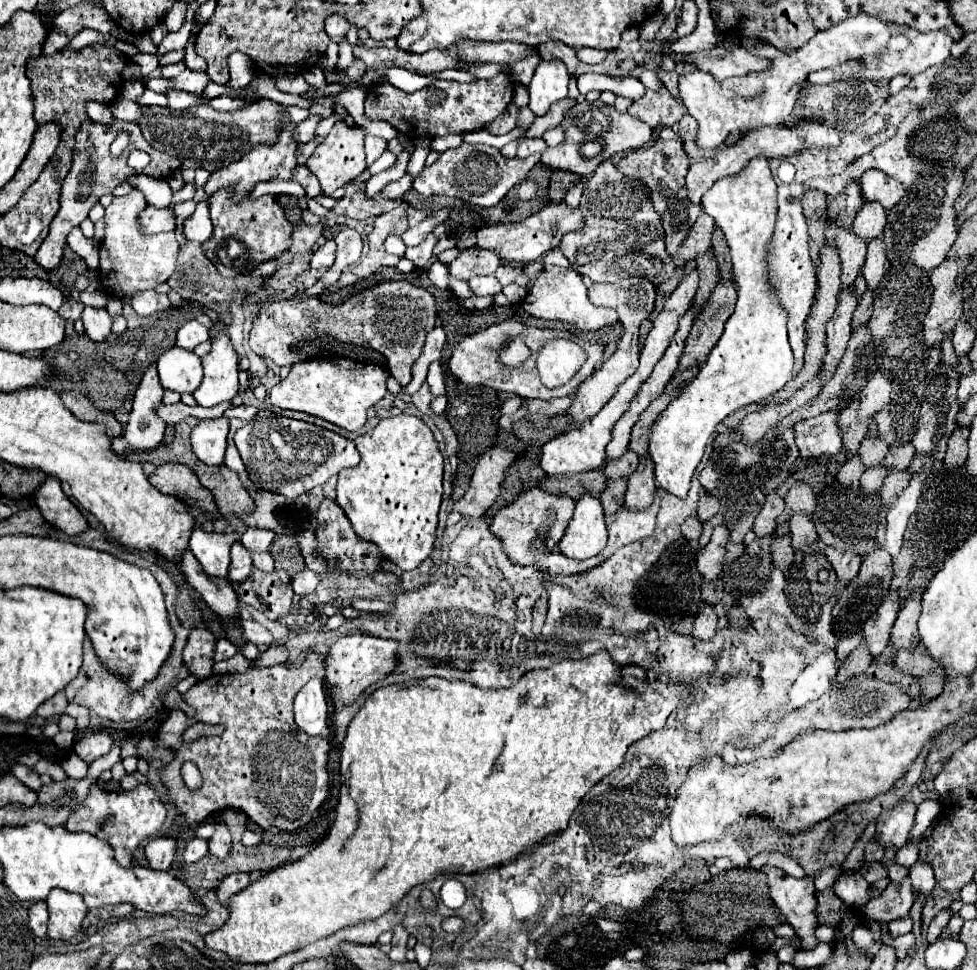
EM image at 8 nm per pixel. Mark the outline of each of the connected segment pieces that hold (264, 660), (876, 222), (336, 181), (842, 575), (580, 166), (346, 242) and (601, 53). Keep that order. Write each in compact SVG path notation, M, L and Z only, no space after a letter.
M271 646L269 650L265 650L263 654L259 654L259 658L253 662L255 666L277 666L277 664L285 664L287 662L287 648L285 646Z
M865 202L865 206L857 212L853 222L853 232L871 242L883 236L883 226L887 222L887 214L883 214L883 206L875 206L875 202Z
M339 121L331 128L329 136L311 154L307 168L319 178L321 190L323 190L325 196L331 196L339 186L347 184L349 180L355 179L355 176L359 176L363 170L367 169L364 136L365 130L363 128L359 128L359 126L351 126L350 128L344 121Z
M823 546L823 554L831 562L835 574L837 574L837 580L841 580L843 584L849 584L857 576L861 558L855 552L841 552L841 550Z
M563 118L561 126L567 134L565 144L547 148L541 154L541 164L551 170L567 170L567 172L579 172L581 176L591 176L593 174L591 160L585 160L583 156L579 156L579 144L587 142L587 134L579 132L575 118Z
M343 228L333 240L337 242L337 258L335 258L335 264L343 262L343 264L339 264L341 270L349 268L351 264L355 264L359 260L361 248L363 248L363 240L361 240L361 236L359 236L357 230Z
M581 48L577 50L577 58L583 64L601 64L607 58L607 50L593 50L593 48Z

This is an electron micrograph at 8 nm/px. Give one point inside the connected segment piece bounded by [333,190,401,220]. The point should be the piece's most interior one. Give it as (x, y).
(353, 205)

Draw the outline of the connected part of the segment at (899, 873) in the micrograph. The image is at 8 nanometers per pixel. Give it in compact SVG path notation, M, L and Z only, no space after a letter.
M887 862L885 866L887 866L887 870L889 870L889 880L891 880L893 884L901 884L901 882L907 878L907 874L909 874L909 870L905 870L903 866L897 866L897 864L893 864L893 862Z

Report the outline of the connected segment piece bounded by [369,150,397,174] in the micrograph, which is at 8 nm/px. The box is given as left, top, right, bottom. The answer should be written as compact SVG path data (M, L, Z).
M387 150L387 152L383 152L383 156L373 166L369 166L369 170L371 170L371 174L377 174L381 170L389 170L395 164L395 160L397 160L397 156Z

